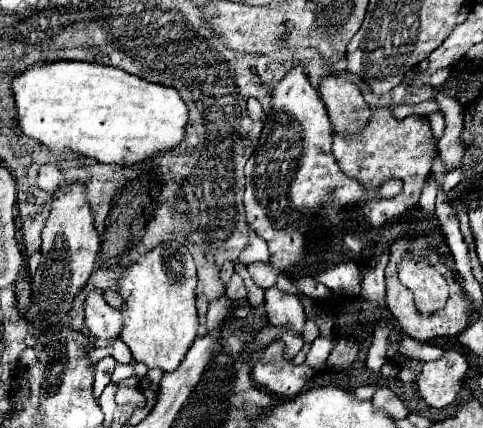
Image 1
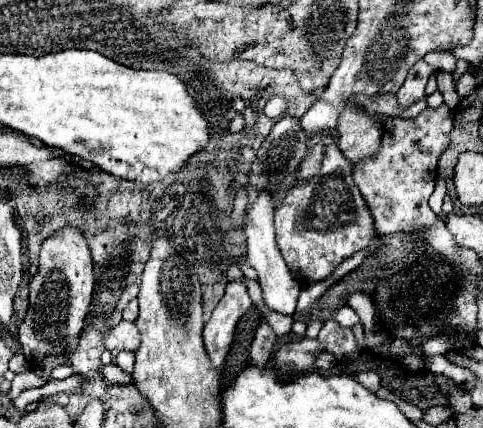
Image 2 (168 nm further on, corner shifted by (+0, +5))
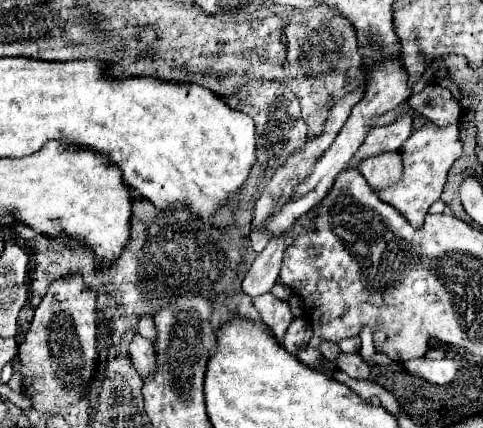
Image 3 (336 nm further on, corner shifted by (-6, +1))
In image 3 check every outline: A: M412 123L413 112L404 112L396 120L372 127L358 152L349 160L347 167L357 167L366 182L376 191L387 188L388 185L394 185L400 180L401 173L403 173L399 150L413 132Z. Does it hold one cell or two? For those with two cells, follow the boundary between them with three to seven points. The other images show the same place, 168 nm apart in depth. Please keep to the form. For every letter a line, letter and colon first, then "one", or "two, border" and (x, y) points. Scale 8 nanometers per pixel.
A: two, border (398, 152), (388, 150), (365, 157), (357, 167)

